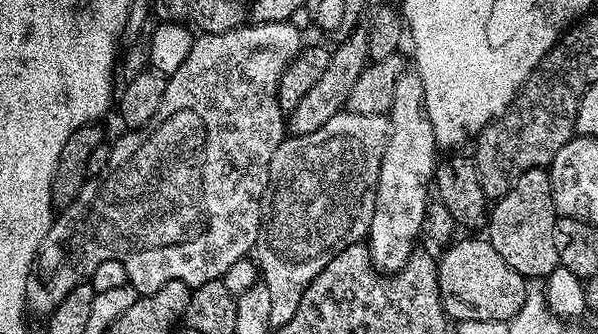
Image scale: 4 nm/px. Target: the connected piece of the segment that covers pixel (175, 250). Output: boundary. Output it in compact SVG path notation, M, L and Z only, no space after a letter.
M290 21L280 23L253 23L243 24L228 33L202 33L195 36L192 51L188 51L188 59L180 63L175 73L169 74L164 99L160 99L160 111L152 115L152 119L140 129L131 129L123 132L123 137L118 142L113 142L108 159L108 167L99 181L90 179L80 191L80 195L65 209L55 216L50 224L48 235L44 235L44 243L38 249L38 259L30 271L28 287L26 288L26 303L31 314L42 313L49 315L58 306L60 299L72 291L72 287L83 284L100 263L108 259L116 259L124 263L126 280L134 285L139 295L155 293L164 287L164 283L179 281L191 287L197 287L225 278L226 272L232 263L243 260L253 250L258 241L258 233L262 229L264 216L264 202L268 197L270 188L270 164L276 147L284 140L284 115L278 106L278 88L280 77L304 48L302 33Z

